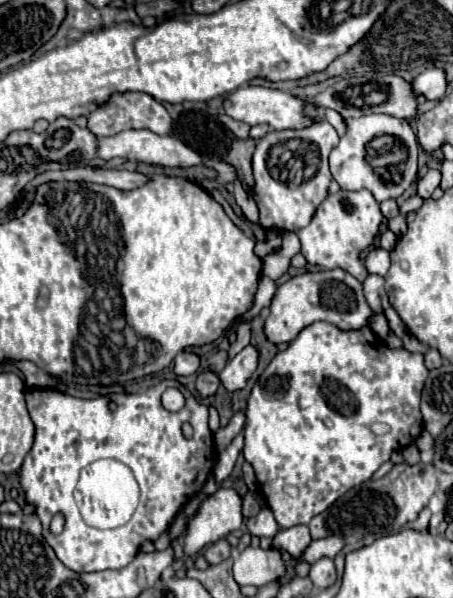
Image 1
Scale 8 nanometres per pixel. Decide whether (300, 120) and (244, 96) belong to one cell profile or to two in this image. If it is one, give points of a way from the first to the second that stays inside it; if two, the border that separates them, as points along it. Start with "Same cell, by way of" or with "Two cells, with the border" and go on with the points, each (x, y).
Same cell, by way of (278, 102)

